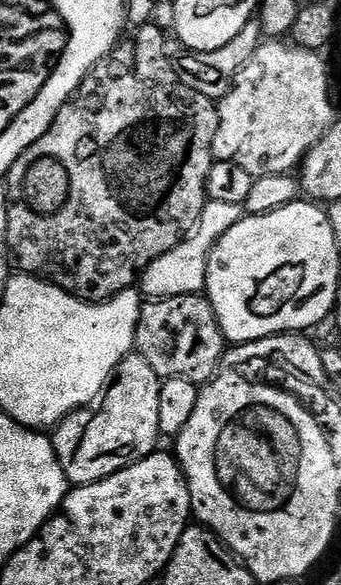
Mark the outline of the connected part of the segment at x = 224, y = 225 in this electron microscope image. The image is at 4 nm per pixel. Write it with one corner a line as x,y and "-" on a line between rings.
207,200
202,208
201,218
196,230
187,236
172,251
160,255
146,268
146,272
140,278
140,289
143,289
150,299
160,297
179,297
189,293
201,294
206,288
207,263
210,261
210,253
218,239
222,238
238,221
242,220
244,209
242,205
224,203
224,201

